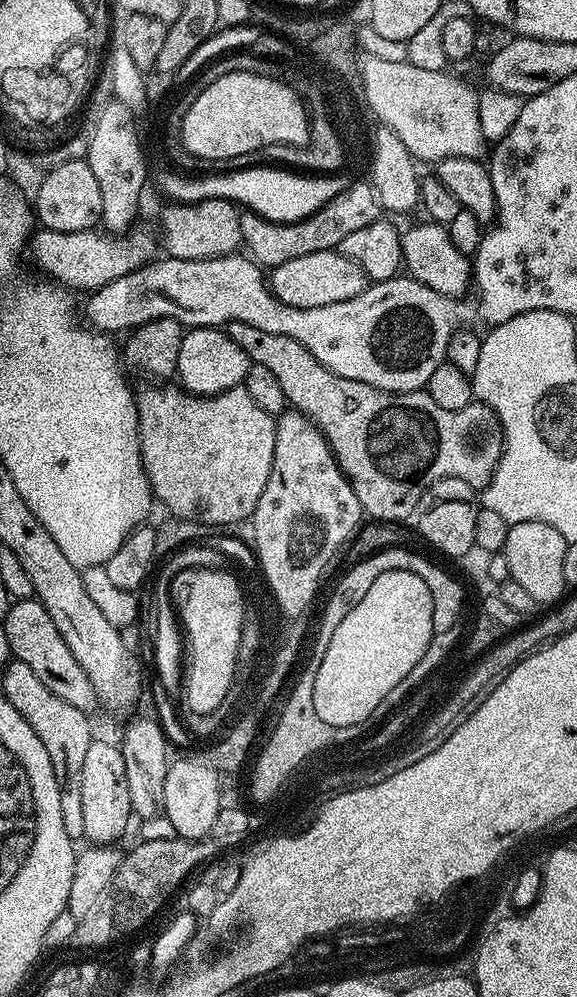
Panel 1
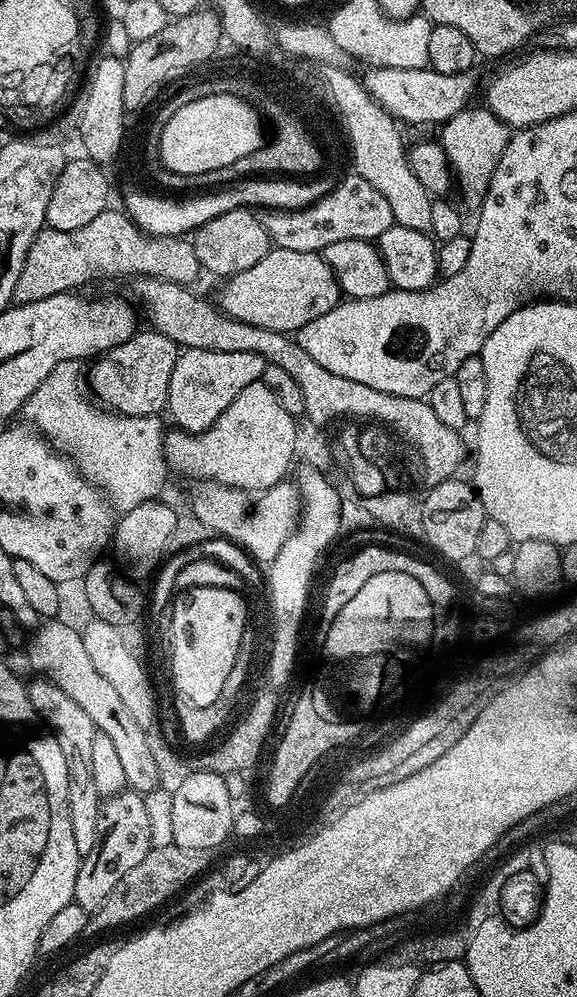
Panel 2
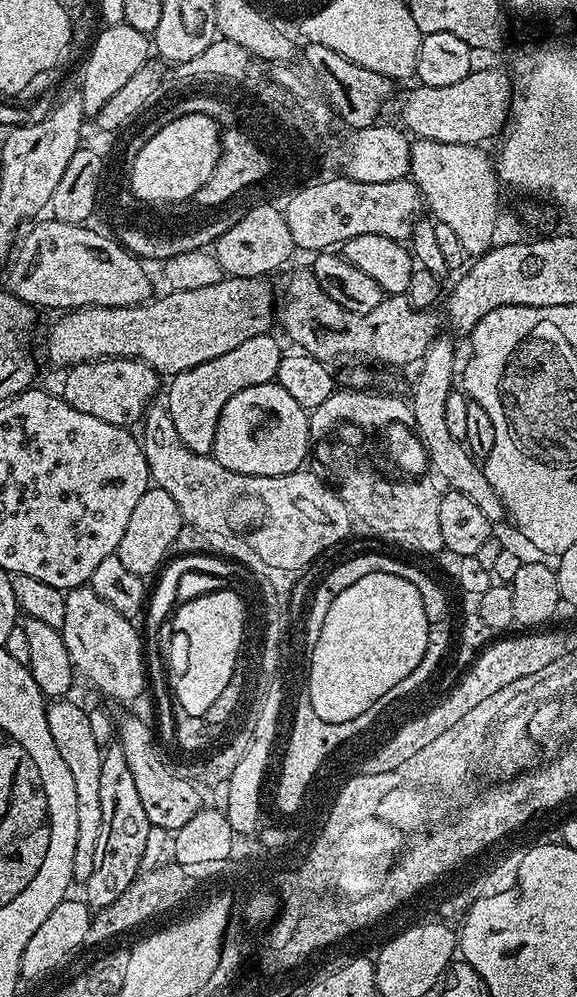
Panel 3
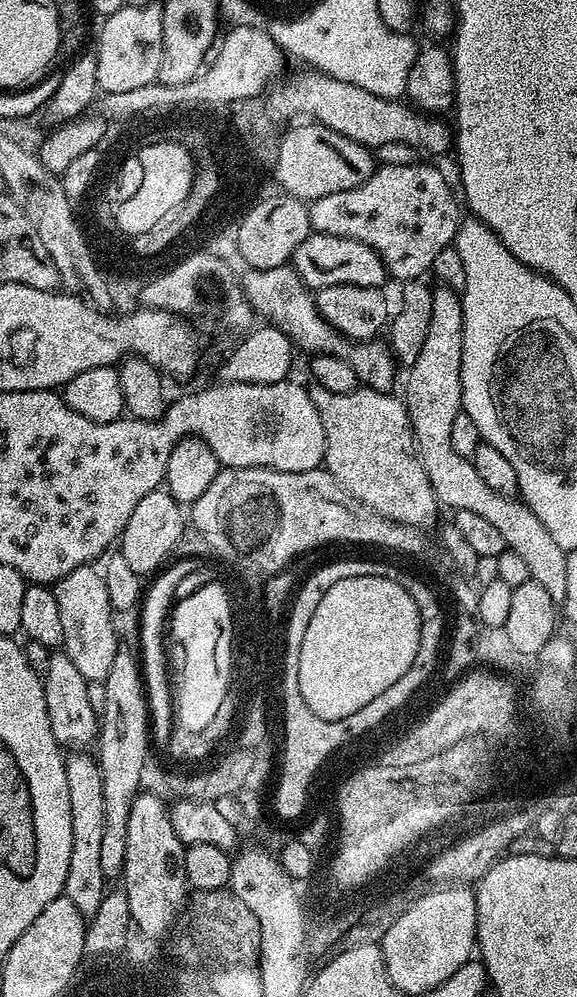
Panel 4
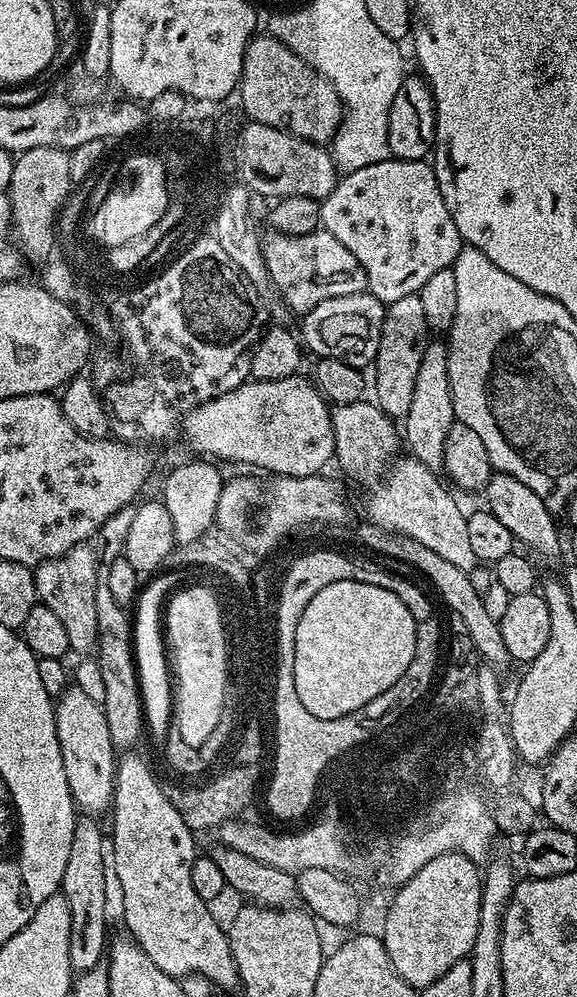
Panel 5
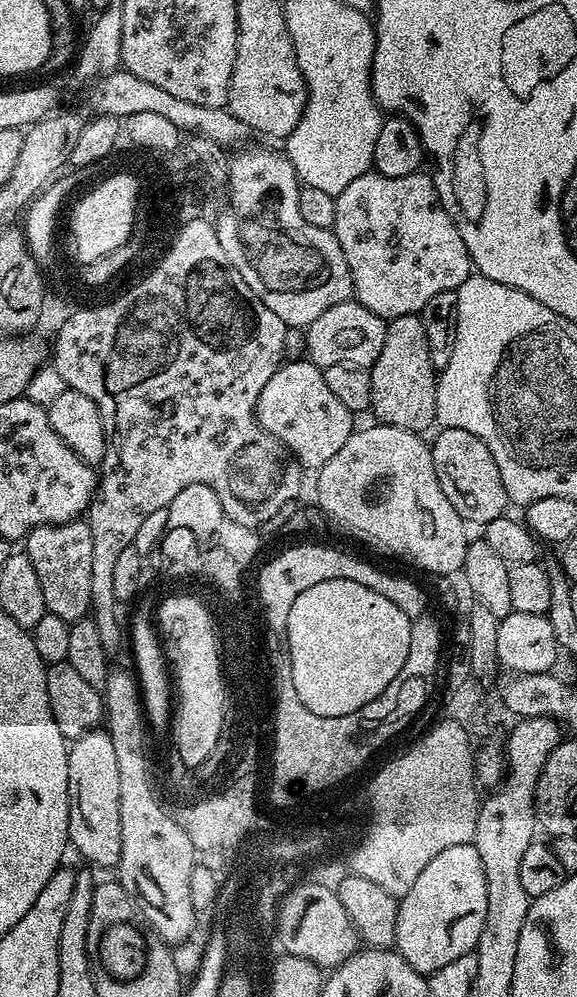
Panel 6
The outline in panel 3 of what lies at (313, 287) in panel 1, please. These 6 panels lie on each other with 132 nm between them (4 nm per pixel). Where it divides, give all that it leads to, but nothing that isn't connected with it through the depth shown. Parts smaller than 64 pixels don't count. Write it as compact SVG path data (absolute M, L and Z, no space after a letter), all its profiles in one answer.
M230 276L223 278L212 286L205 286L198 290L169 291L169 296L157 295L148 301L147 304L135 304L133 308L74 308L65 311L52 324L52 329L48 332L48 360L52 364L64 364L71 366L81 364L87 360L109 360L115 356L122 358L134 358L146 362L155 372L159 372L161 377L171 378L198 366L202 362L210 362L210 358L219 358L221 354L227 354L228 351L234 350L234 346L239 346L241 342L247 342L255 336L263 336L269 331L268 328L274 324L274 304L272 308L272 288L268 285L269 281L263 276L251 276L242 278L241 276Z

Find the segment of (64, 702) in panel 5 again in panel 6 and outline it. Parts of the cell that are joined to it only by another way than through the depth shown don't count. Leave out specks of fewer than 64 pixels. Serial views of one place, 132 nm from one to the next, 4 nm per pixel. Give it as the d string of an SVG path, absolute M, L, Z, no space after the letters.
M103 727L91 728L71 741L68 749L68 842L80 851L84 860L100 868L115 869L122 854L122 810L118 798L118 758L114 754L114 742Z

